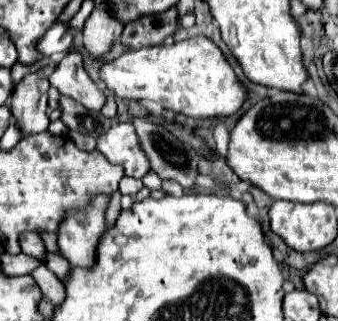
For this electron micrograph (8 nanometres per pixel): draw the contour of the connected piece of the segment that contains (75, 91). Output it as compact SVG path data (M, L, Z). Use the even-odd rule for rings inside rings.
M68 51L64 59L56 65L50 85L60 91L64 97L72 97L74 101L86 105L86 109L100 111L106 97L98 89L98 85L90 79L90 75L84 69L82 55L78 51Z

